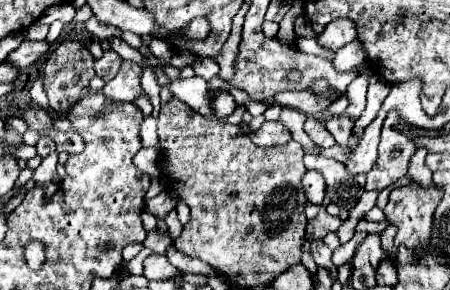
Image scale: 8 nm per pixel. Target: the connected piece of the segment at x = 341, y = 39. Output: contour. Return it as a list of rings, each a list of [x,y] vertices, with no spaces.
[[[338,18],[338,20],[330,22],[316,40],[318,40],[320,46],[336,52],[340,46],[344,46],[346,42],[350,44],[354,38],[356,38],[354,22],[348,20],[348,18]]]

